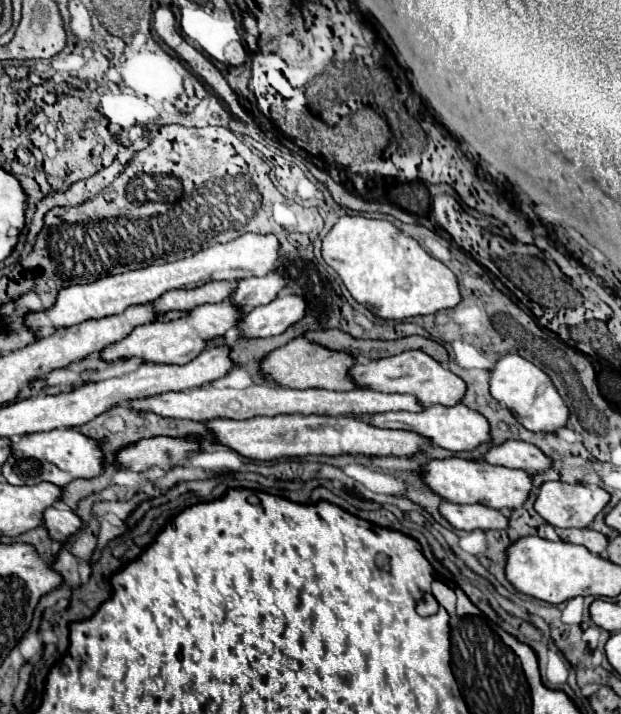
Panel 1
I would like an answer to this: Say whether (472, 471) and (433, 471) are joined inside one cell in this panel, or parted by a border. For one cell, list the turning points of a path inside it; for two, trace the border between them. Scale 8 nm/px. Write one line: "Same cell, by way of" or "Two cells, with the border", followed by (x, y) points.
Same cell, by way of (453, 475)

